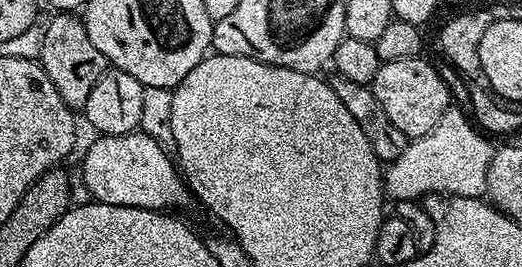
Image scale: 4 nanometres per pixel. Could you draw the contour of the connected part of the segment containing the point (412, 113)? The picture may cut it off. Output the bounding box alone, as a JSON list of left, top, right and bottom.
[370,56,450,138]

